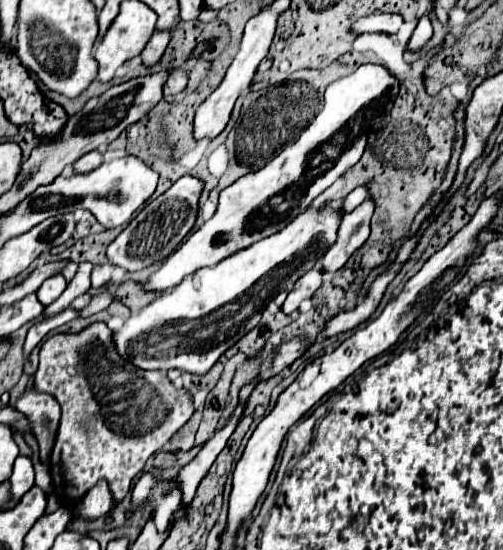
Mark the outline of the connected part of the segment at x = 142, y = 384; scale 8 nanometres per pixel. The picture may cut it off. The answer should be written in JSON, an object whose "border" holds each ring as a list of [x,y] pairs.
{"border":[[[103,321],[91,323],[91,325],[87,325],[87,327],[85,327],[83,331],[79,331],[79,333],[57,333],[57,335],[49,337],[49,339],[43,343],[41,353],[39,353],[39,369],[37,369],[37,373],[35,373],[35,383],[33,383],[33,387],[35,387],[35,391],[39,391],[39,393],[51,393],[51,395],[59,401],[61,411],[63,411],[59,437],[57,437],[57,441],[55,441],[55,447],[53,447],[53,453],[51,453],[51,459],[49,459],[51,475],[53,475],[53,469],[55,469],[55,475],[53,475],[55,479],[57,479],[57,465],[59,465],[59,475],[61,475],[61,481],[63,481],[63,483],[53,485],[53,489],[55,489],[55,493],[59,491],[59,499],[61,499],[63,505],[77,505],[80,498],[90,489],[93,489],[101,479],[107,481],[109,491],[111,491],[111,495],[113,495],[116,503],[121,502],[127,493],[129,493],[129,489],[131,489],[133,477],[141,473],[141,469],[145,467],[147,459],[149,459],[155,451],[159,451],[159,449],[191,419],[191,415],[193,415],[193,411],[195,411],[195,407],[193,407],[193,403],[189,401],[189,397],[185,395],[185,391],[179,391],[179,397],[177,397],[177,389],[171,385],[171,381],[169,381],[161,371],[143,371],[143,369],[135,367],[133,363],[125,363],[125,361],[121,359],[117,347],[115,347],[113,331],[111,331],[111,329],[107,327],[107,323],[103,323]]]}

